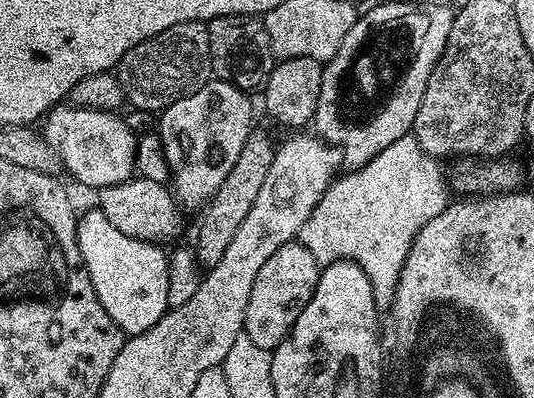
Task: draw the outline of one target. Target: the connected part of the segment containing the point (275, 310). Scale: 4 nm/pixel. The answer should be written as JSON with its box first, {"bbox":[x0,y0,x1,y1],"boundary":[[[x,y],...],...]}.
{"bbox":[244,241,322,352],"boundary":[[[294,241],[275,249],[271,258],[259,269],[259,277],[255,277],[255,285],[251,285],[251,297],[247,301],[245,310],[244,334],[259,345],[259,349],[272,352],[274,347],[284,343],[293,330],[299,313],[311,301],[321,276],[322,268],[311,257],[310,251],[300,243]]]}

